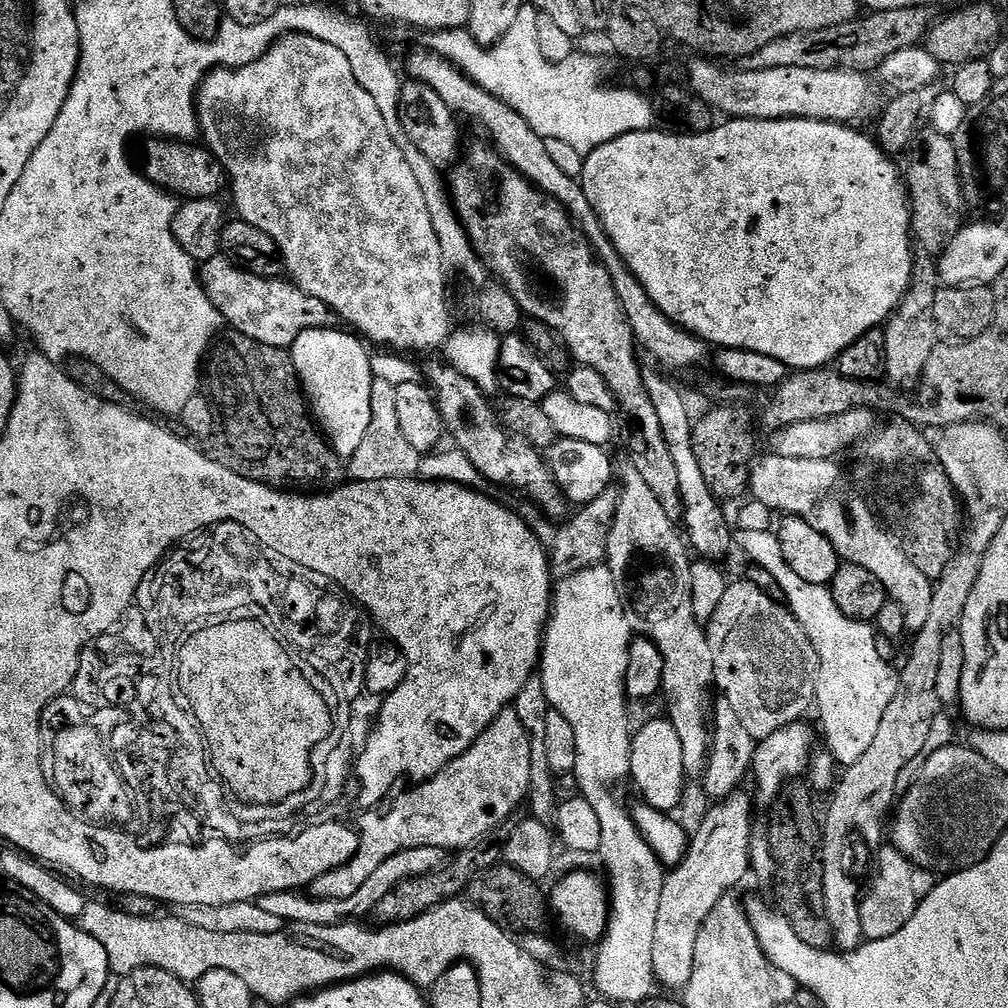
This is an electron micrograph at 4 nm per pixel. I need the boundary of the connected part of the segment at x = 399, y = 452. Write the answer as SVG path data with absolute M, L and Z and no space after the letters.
M373 379L370 390L370 430L366 430L366 438L362 438L358 450L346 462L347 475L353 481L361 480L362 482L415 477L421 457L421 452L410 446L398 424L396 386Z

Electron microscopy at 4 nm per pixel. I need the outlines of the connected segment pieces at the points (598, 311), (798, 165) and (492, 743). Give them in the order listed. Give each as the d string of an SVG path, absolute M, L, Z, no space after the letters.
M484 144L474 145L469 152L467 149L463 153L462 162L447 173L446 183L452 198L452 209L458 214L474 250L484 261L485 269L489 273L493 272L491 275L514 296L523 315L538 322L546 322L546 326L550 326L564 339L577 365L596 370L605 379L616 399L619 414L624 415L628 423L628 429L624 432L627 463L638 470L642 482L650 486L654 498L658 498L662 510L666 510L666 518L673 522L683 521L684 507L682 490L678 490L678 469L674 466L670 446L666 446L666 434L662 434L662 422L658 422L654 402L650 402L650 394L646 390L644 372L636 357L636 338L630 330L630 322L626 322L622 302L618 302L618 290L614 290L614 282L606 266L596 259L588 237L580 231L567 210L541 188L534 187L517 168L505 162L495 148Z
M735 118L724 123L711 128L706 134L698 134L697 136L685 136L667 130L622 134L622 138L614 138L585 155L584 169L579 179L580 186L584 189L590 206L594 206L610 242L616 247L618 254L634 274L634 278L638 278L638 282L642 282L642 286L646 290L646 294L650 294L654 306L658 306L658 310L662 310L662 314L666 314L666 318L670 318L677 326L685 328L688 332L693 332L699 340L704 340L708 345L715 346L717 349L754 350L754 354L766 354L770 358L778 358L778 362L782 362L790 370L807 370L831 365L836 357L842 354L842 350L846 350L846 346L858 342L858 338L862 338L862 334L881 327L888 317L896 311L908 289L908 283L912 277L914 237L912 235L912 209L908 202L908 193L905 181L902 179L901 169L900 172L896 169L897 161L893 157L887 156L871 135L863 136L862 133L855 132L855 127L846 124L831 124L825 120L737 120Z
M509 706L461 756L443 765L438 775L417 783L417 788L407 794L397 791L396 808L386 818L384 814L376 816L370 810L365 811L368 824L366 832L359 832L360 845L356 852L364 852L364 846L384 850L380 861L386 862L401 842L411 839L408 830L412 819L424 822L414 838L416 844L445 850L471 848L501 824L511 821L516 807L527 801L531 765L528 731L522 726L515 707Z

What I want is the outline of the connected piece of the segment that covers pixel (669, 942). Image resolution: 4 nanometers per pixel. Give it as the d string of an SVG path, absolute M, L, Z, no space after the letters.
M737 790L731 796L719 803L720 808L712 808L704 816L696 836L691 837L688 850L684 859L675 865L665 875L662 886L662 899L658 906L657 925L654 928L653 959L657 981L664 987L676 991L683 990L693 974L694 945L698 940L698 933L706 918L710 916L710 910L718 906L718 902L724 896L729 895L744 879L750 876L751 846L754 839L752 832L752 800L744 793Z

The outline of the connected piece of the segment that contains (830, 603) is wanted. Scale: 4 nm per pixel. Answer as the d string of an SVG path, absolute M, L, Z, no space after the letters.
M753 499L747 503L736 516L738 529L733 531L733 545L738 550L740 548L751 563L775 577L786 596L787 607L806 630L820 663L814 708L817 713L820 711L822 740L828 743L826 752L837 765L841 769L849 768L858 762L858 758L862 758L862 754L866 754L878 735L882 714L886 714L886 706L890 706L890 702L894 702L894 694L898 694L900 673L878 655L878 632L872 629L875 627L871 623L846 618L846 614L838 610L838 602L834 602L831 591L825 585L803 581L790 569L782 552L779 535L773 532L774 513L770 506L762 506L762 502Z

